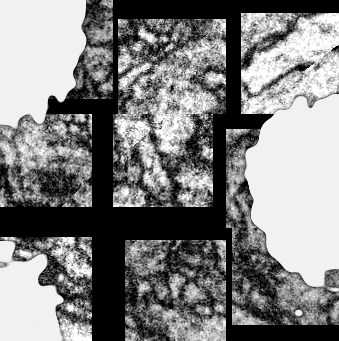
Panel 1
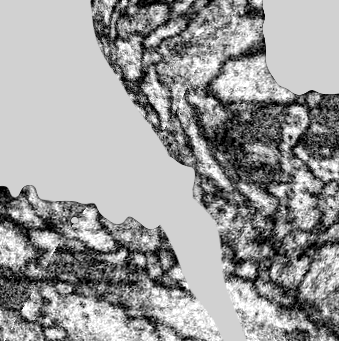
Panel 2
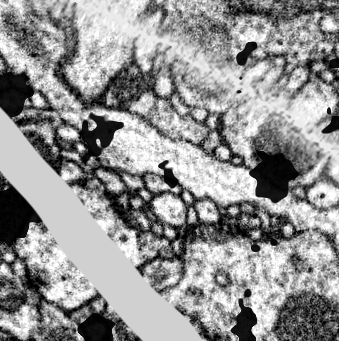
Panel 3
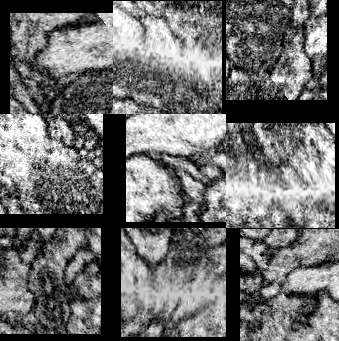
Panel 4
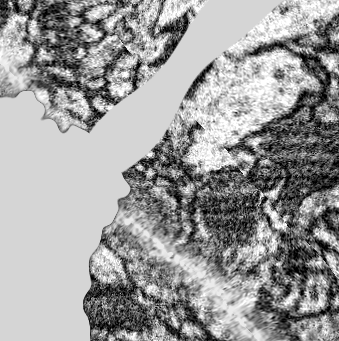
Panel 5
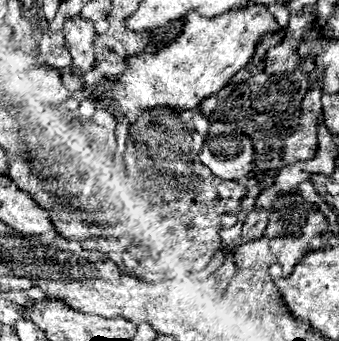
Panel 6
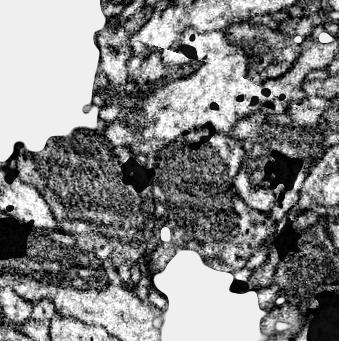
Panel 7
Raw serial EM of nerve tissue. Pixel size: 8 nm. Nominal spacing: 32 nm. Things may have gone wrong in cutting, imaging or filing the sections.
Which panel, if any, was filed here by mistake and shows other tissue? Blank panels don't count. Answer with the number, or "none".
3

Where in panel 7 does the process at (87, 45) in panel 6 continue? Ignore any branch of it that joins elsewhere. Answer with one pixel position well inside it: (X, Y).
(114, 48)

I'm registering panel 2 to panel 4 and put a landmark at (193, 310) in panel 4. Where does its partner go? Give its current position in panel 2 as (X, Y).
(338, 241)

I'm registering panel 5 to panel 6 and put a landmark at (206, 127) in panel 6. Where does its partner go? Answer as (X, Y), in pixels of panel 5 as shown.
(252, 162)

